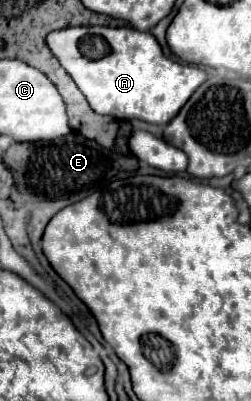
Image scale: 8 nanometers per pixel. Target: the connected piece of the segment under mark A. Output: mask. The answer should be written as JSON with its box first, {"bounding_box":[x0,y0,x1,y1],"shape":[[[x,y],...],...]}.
{"bounding_box":[47,26,207,124],"shape":[[[75,26],[55,30],[47,38],[49,48],[61,66],[73,76],[77,88],[97,114],[117,120],[143,120],[149,124],[169,124],[193,92],[207,80],[197,65],[180,64],[167,58],[149,32],[111,26]]]}

